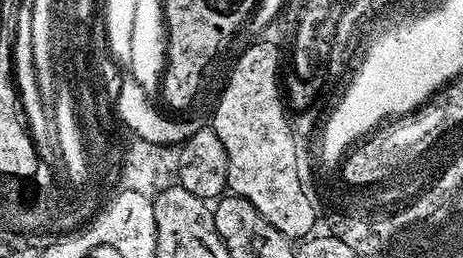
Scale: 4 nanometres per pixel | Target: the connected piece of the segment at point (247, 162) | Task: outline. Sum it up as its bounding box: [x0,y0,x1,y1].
[213,46,311,240]

